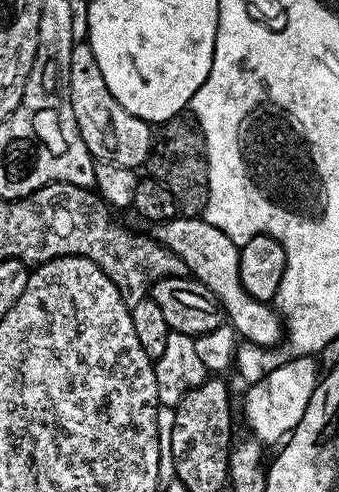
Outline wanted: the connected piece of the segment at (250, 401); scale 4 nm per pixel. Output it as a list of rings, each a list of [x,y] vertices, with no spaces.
[[[294,356],[286,361],[278,363],[259,382],[248,385],[249,393],[245,396],[245,420],[253,431],[250,433],[265,446],[276,445],[288,437],[299,418],[309,411],[311,394],[317,389],[319,371],[313,356]]]

